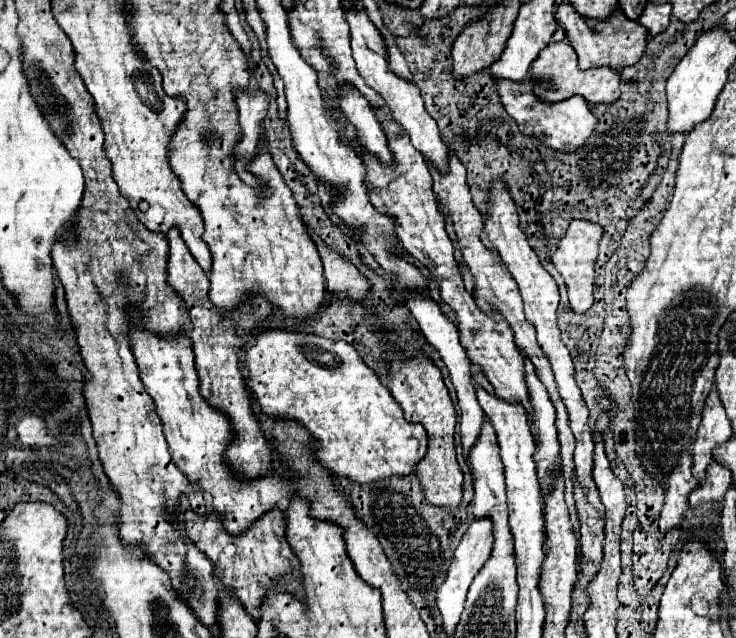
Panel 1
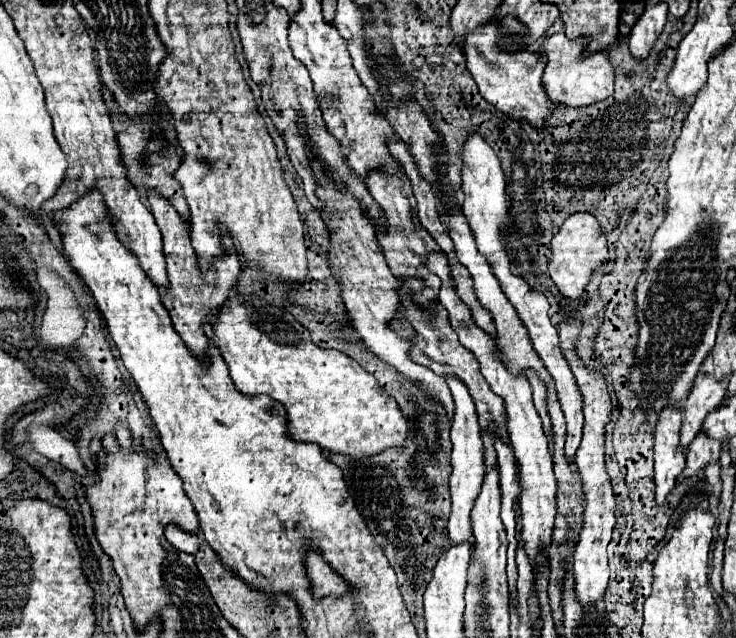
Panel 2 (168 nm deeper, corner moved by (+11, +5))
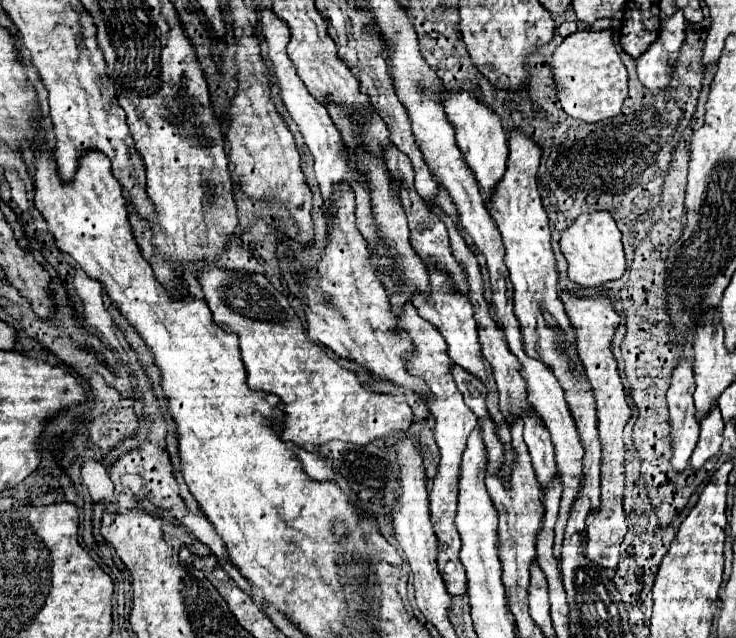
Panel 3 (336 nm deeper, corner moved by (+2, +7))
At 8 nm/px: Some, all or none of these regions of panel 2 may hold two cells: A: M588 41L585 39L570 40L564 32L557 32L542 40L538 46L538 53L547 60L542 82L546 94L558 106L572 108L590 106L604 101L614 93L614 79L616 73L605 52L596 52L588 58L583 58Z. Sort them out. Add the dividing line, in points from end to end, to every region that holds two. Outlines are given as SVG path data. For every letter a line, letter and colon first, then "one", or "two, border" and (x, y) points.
A: one

